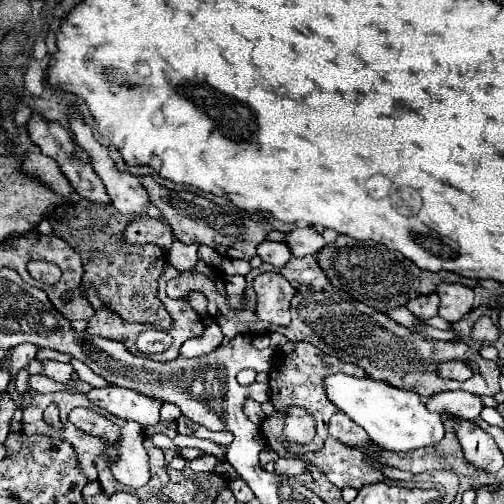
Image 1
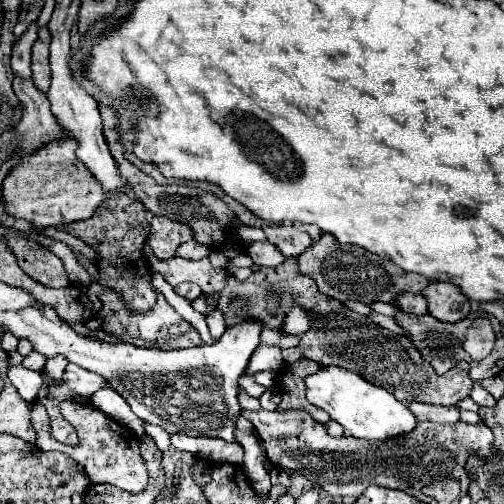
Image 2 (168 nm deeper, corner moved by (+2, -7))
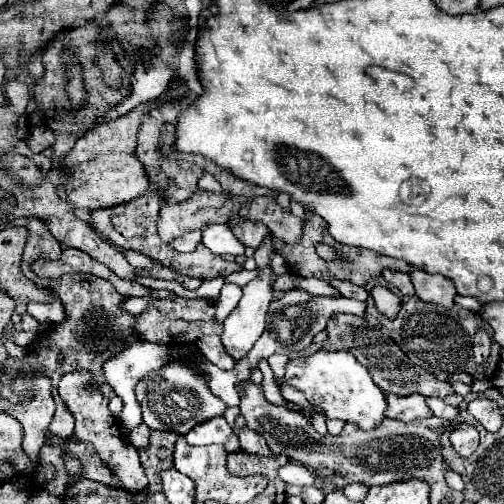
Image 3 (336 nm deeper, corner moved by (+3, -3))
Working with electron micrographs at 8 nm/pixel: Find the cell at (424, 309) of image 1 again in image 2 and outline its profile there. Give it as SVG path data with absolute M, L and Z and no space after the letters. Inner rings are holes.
M413 293L399 295L397 305L399 305L399 309L415 313L415 315L425 315L427 313L427 301L425 301L425 297L421 293L417 293L417 295L413 295Z

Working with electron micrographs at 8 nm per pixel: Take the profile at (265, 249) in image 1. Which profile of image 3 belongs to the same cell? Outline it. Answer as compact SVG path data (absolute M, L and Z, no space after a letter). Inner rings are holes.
M246 221L240 227L232 227L232 231L246 247L252 249L258 249L264 243L264 239L270 235L270 231L262 223L250 223L250 221Z

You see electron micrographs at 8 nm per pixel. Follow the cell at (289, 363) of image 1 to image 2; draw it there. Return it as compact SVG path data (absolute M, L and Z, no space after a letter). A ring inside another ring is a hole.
M309 359L287 365L287 369L279 375L279 387L281 387L281 395L283 395L279 409L307 411L315 421L325 425L329 421L329 415L325 411L313 407L305 399L305 377L319 371L319 369L321 369L321 365L315 361L309 361Z

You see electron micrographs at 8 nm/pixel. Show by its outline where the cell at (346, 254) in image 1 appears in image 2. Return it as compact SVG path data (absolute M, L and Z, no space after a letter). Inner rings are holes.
M323 233L319 241L313 241L313 245L305 249L297 257L297 261L299 261L299 269L303 271L303 275L309 275L311 279L315 279L315 283L319 285L319 291L337 301L353 299L353 301L361 301L367 305L373 301L393 303L399 293L403 291L421 293L429 285L429 281L423 275L407 273L399 269L393 261L373 255L361 247L341 245L329 233Z

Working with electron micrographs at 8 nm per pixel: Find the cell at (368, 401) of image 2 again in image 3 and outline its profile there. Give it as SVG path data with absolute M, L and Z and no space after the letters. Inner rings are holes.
M316 351L310 357L288 361L282 381L300 389L308 403L318 407L328 419L354 423L364 431L376 429L386 419L386 395L374 385L366 367L362 367L348 351Z

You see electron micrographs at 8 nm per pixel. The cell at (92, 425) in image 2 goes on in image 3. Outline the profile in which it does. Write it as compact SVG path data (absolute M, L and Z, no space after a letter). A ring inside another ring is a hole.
M74 371L67 373L58 383L58 393L69 409L70 413L76 419L76 429L74 435L70 439L60 439L56 435L50 435L48 445L52 447L66 447L68 443L90 443L94 445L96 455L102 459L104 465L108 465L108 469L112 471L112 475L118 479L118 483L122 483L122 487L130 489L130 491L138 491L138 489L146 489L148 487L148 479L144 475L144 469L140 465L140 457L138 451L132 445L126 445L122 431L120 431L120 423L118 419L108 411L108 399L104 399L100 395L100 391L90 387L90 379L86 371Z

